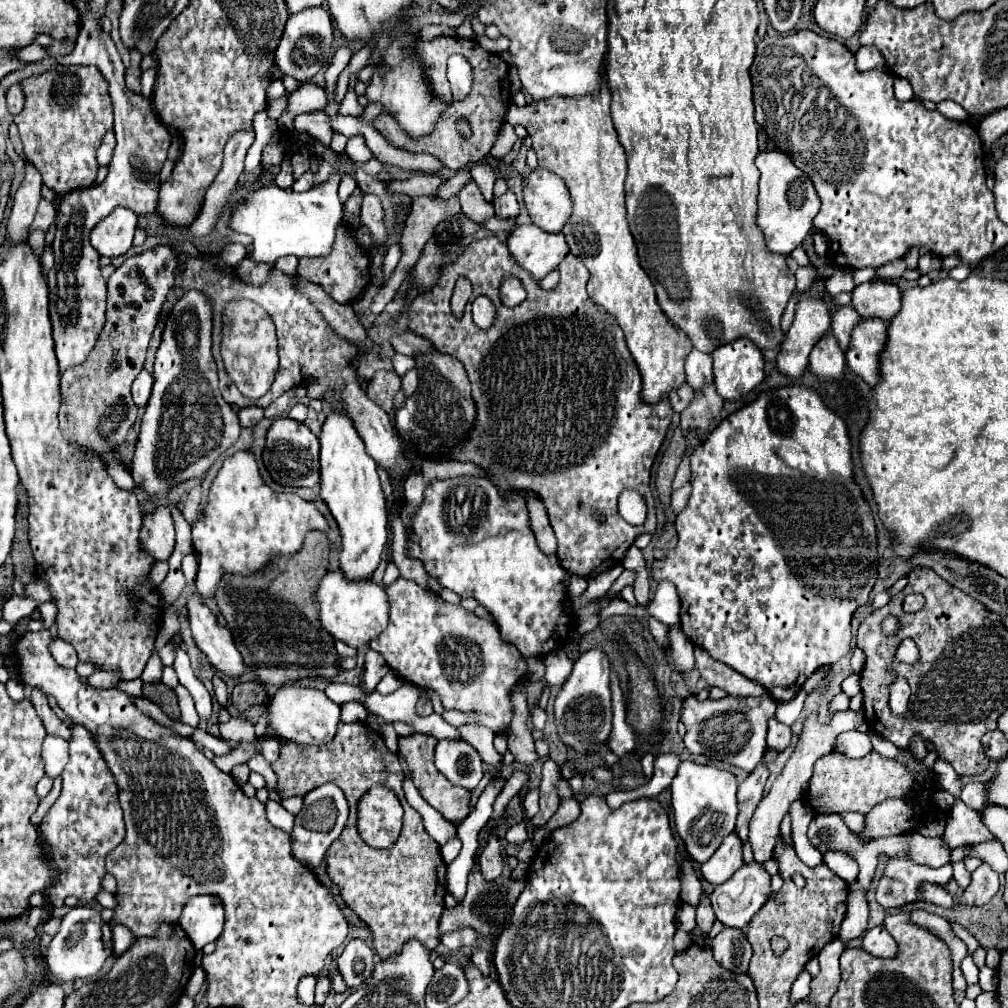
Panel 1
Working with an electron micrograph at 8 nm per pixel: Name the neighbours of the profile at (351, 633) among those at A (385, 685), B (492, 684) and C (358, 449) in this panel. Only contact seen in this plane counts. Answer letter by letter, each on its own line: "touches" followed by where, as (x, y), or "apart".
A: apart
B: touches (388, 619)
C: touches (351, 578)

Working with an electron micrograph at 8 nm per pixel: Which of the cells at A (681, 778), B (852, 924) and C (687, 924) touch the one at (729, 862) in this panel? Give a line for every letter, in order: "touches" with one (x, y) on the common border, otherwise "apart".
A: touches (718, 846)
B: apart
C: apart

